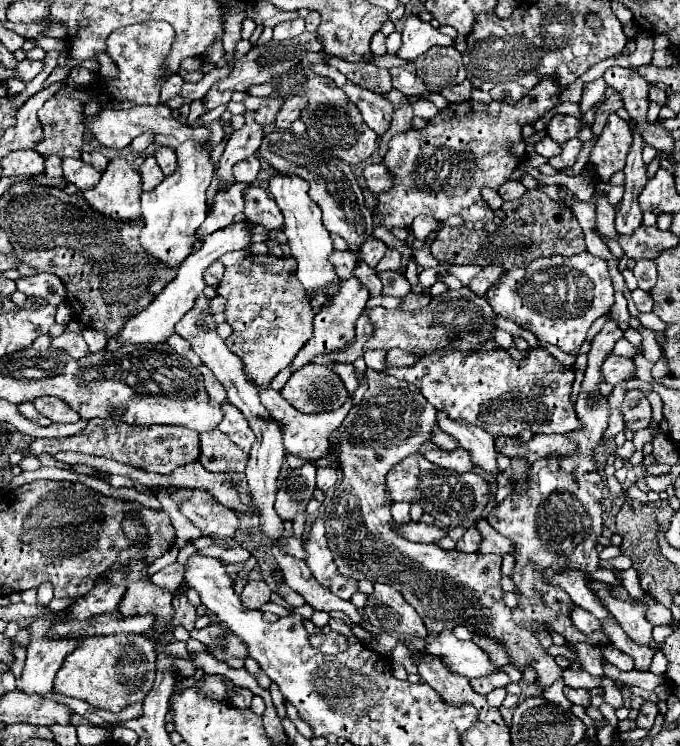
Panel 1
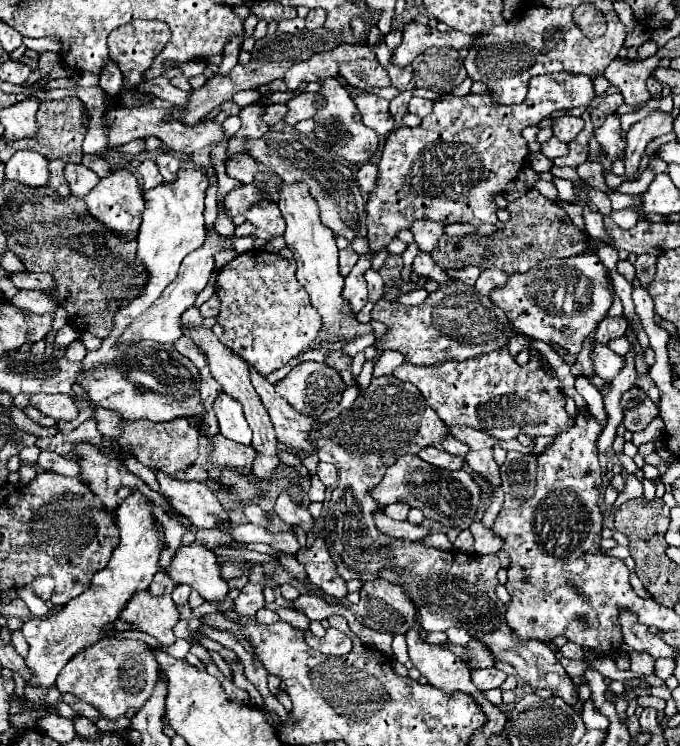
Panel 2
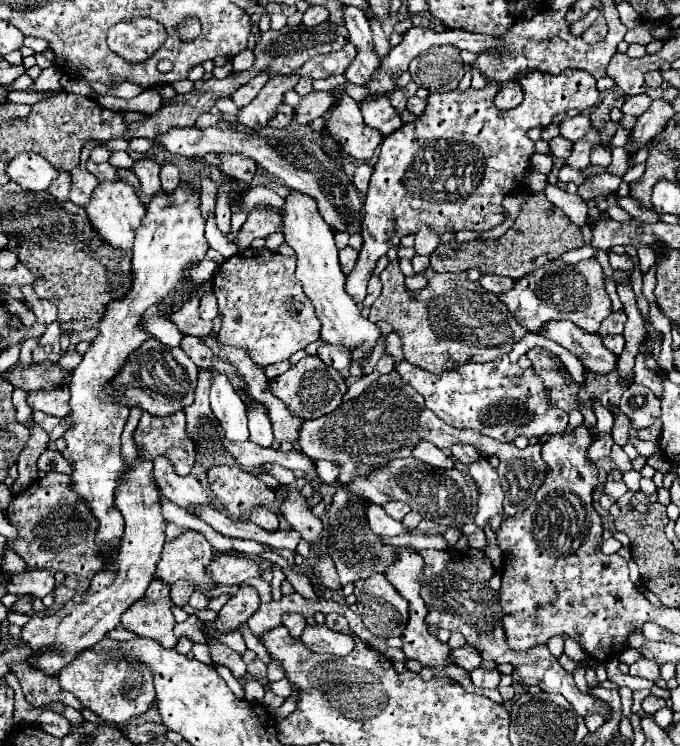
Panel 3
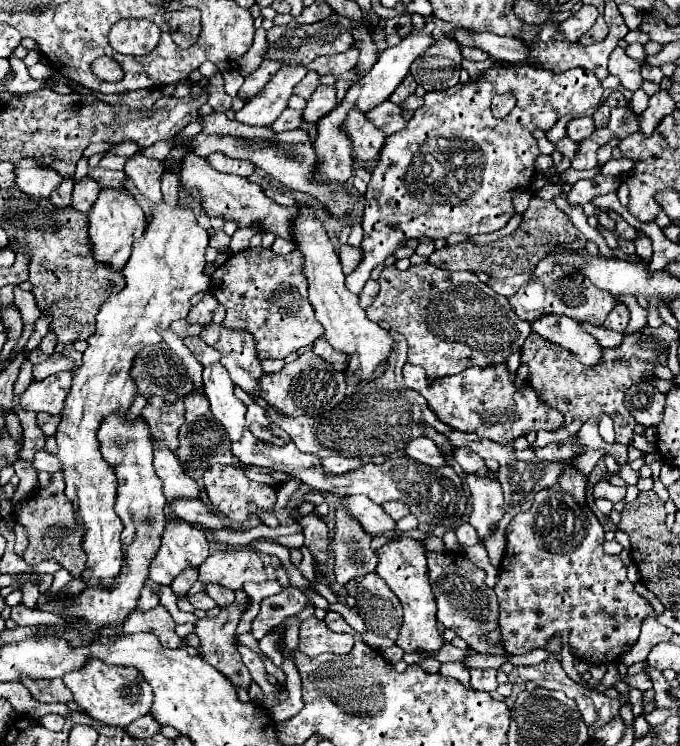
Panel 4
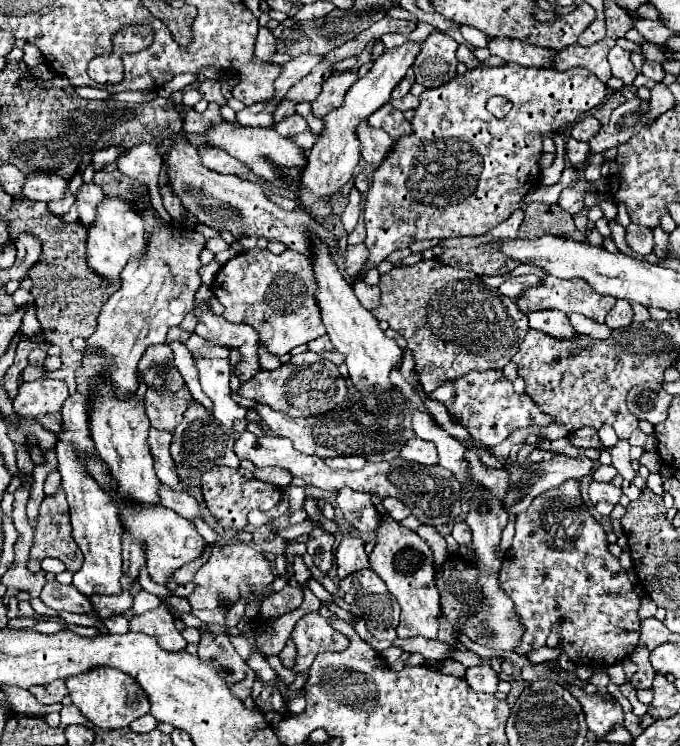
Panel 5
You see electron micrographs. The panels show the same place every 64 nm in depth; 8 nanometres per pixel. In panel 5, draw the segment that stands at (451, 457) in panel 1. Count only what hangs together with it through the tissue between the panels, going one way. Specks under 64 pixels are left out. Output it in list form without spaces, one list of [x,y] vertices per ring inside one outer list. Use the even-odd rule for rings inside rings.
[[[412,438],[406,442],[406,446],[400,452],[400,458],[404,460],[412,460],[412,462],[420,462],[420,464],[438,464],[438,454],[436,454],[436,446],[432,442],[420,440],[420,438]]]

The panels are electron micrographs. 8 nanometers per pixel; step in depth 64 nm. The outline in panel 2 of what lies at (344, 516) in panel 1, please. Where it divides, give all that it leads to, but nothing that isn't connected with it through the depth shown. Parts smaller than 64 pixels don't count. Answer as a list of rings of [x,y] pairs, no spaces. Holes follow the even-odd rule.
[[[372,376],[366,390],[356,398],[352,408],[340,414],[336,424],[328,424],[316,436],[314,454],[322,462],[334,464],[340,474],[338,486],[332,490],[332,498],[322,512],[324,540],[338,566],[338,574],[344,580],[358,578],[362,582],[382,576],[398,584],[420,610],[424,630],[446,632],[450,626],[464,626],[472,638],[482,640],[492,650],[496,660],[514,666],[518,676],[532,688],[554,690],[566,704],[574,706],[578,702],[576,688],[556,660],[556,654],[544,642],[518,638],[506,624],[506,606],[496,596],[498,556],[476,556],[458,550],[442,552],[420,542],[398,540],[378,532],[372,512],[384,508],[372,498],[372,488],[382,482],[386,468],[400,456],[418,454],[430,444],[440,444],[448,428],[424,396],[420,396],[420,390],[408,382],[400,382],[394,376]]]

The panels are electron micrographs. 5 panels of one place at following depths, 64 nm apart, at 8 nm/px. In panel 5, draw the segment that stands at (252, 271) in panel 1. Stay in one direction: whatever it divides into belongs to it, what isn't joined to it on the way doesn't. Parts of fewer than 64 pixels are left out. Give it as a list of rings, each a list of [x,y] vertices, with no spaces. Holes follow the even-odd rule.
[[[244,250],[228,260],[212,282],[212,292],[224,306],[224,318],[232,324],[250,324],[260,334],[260,344],[274,356],[284,356],[296,346],[326,334],[316,308],[310,260],[294,250],[276,256],[270,250]]]

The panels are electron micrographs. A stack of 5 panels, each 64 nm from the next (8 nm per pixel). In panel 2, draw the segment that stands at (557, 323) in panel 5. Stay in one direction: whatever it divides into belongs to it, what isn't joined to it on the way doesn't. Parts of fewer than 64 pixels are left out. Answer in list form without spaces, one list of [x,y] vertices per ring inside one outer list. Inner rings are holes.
[[[592,344],[592,360],[594,360],[594,370],[600,378],[606,382],[612,382],[614,376],[624,368],[626,360],[624,356],[614,354],[610,348],[600,348],[600,344]]]

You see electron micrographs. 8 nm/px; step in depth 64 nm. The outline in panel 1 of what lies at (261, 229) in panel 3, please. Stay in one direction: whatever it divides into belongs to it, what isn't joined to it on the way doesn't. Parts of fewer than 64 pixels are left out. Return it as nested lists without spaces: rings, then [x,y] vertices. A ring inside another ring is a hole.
[[[252,184],[244,190],[244,200],[246,200],[244,208],[246,218],[254,224],[262,224],[268,230],[268,236],[276,240],[276,234],[282,228],[282,216],[280,210],[276,208],[276,202],[268,196],[266,190]]]

